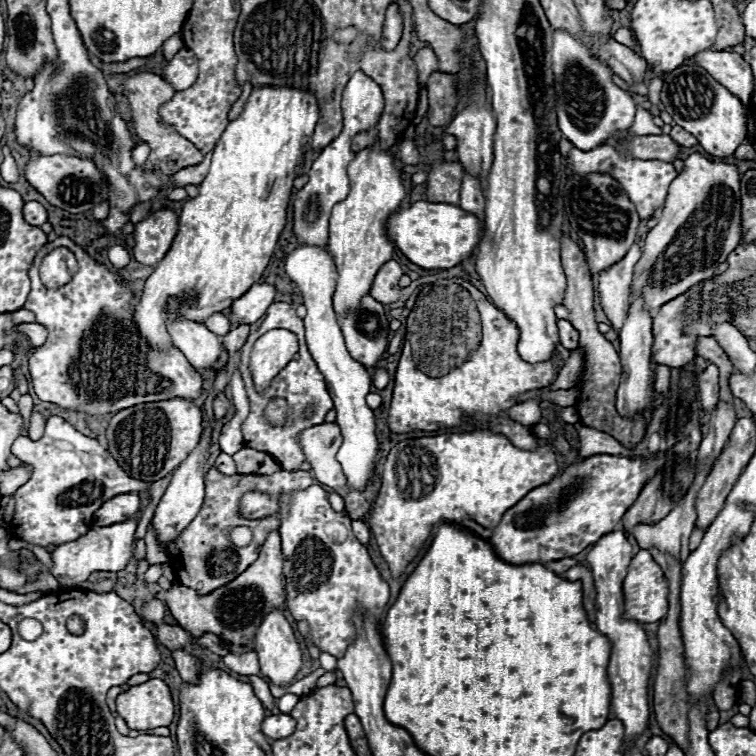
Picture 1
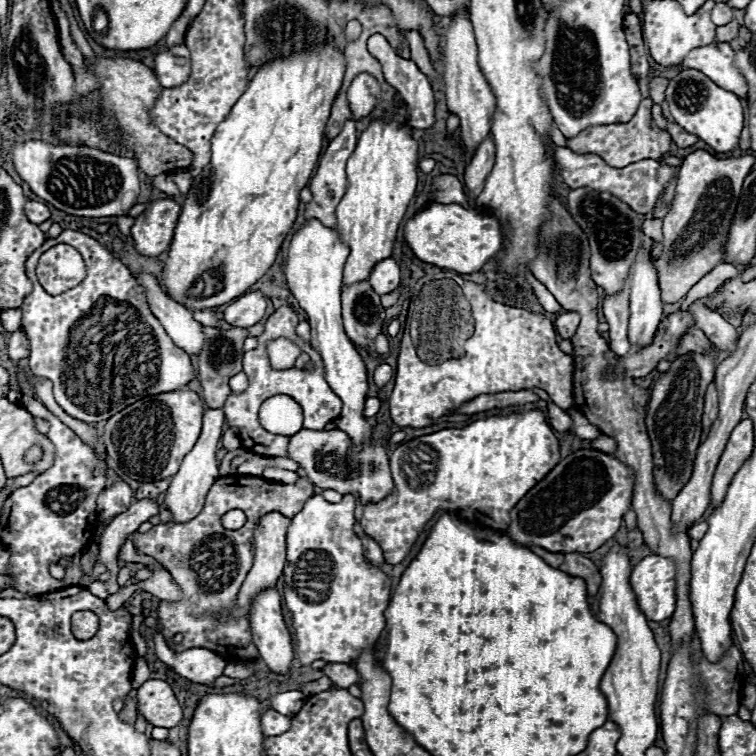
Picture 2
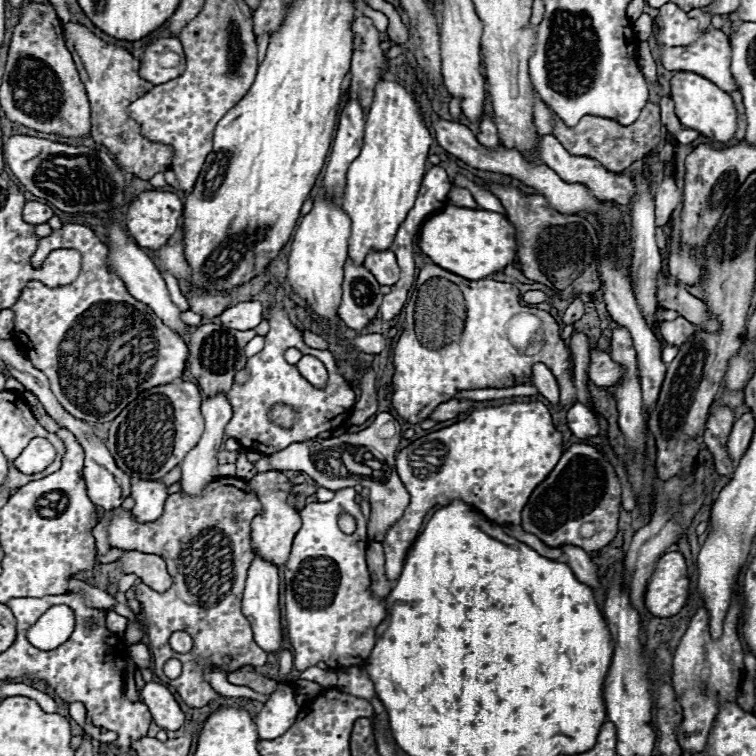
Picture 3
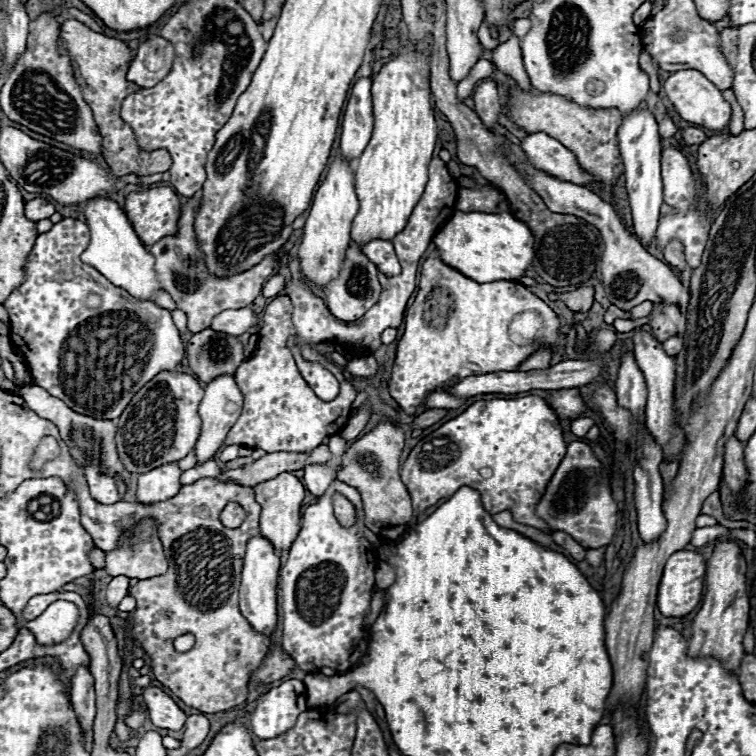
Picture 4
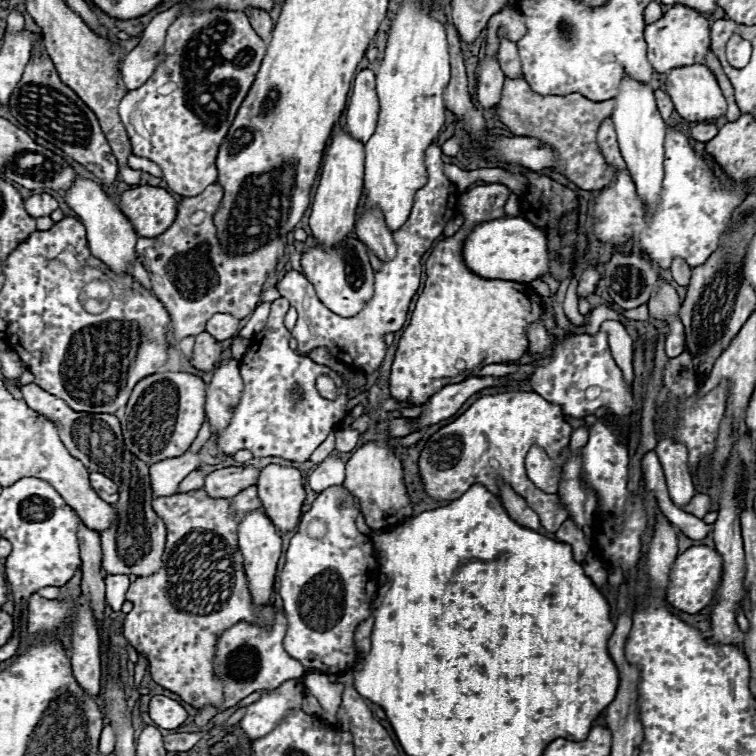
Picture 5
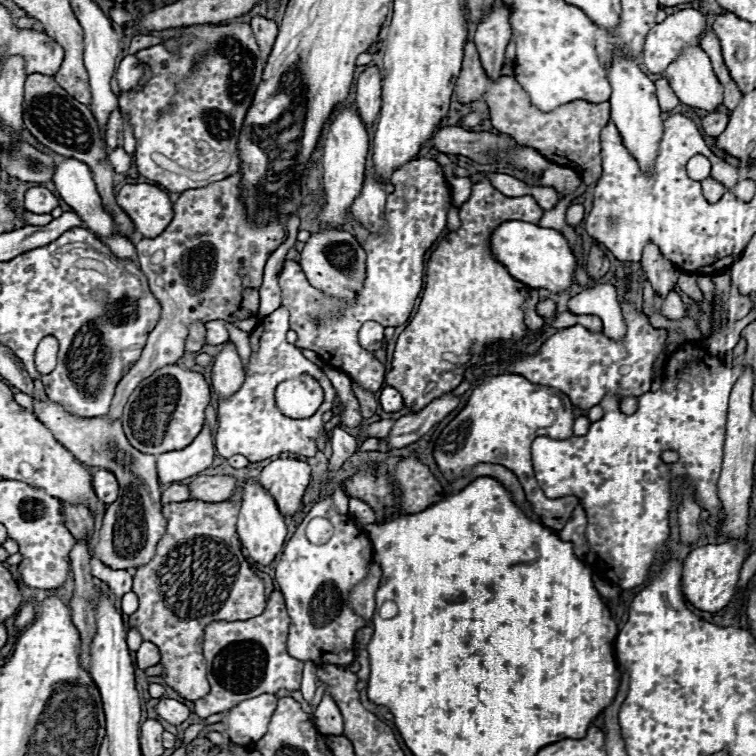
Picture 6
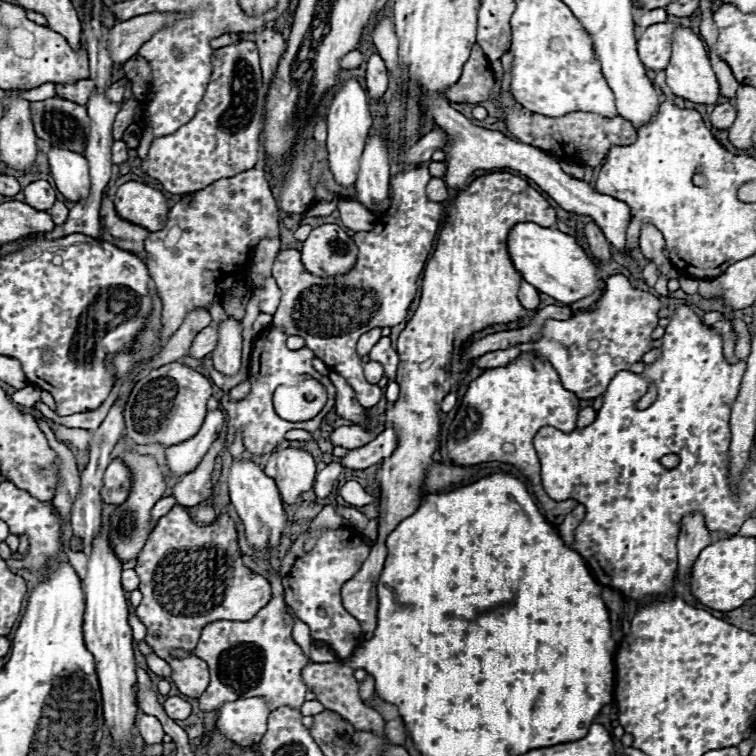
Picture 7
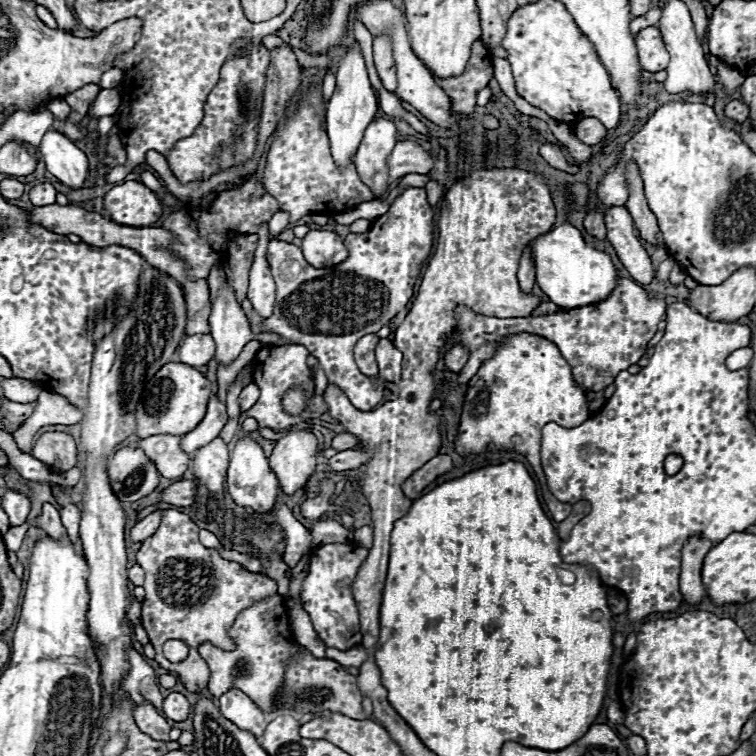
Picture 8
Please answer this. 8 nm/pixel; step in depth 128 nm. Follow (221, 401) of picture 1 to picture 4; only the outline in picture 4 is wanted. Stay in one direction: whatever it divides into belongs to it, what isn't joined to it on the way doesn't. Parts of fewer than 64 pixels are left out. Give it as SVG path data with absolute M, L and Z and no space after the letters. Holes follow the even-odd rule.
M208 328L190 338L186 358L198 380L208 384L222 374L234 374L246 356L242 354L242 344L236 336Z

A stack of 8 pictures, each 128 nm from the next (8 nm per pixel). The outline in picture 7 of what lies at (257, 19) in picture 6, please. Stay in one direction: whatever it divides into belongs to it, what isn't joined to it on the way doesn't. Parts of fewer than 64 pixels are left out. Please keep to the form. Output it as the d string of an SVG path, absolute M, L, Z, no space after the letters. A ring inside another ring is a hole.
M264 30L258 38L256 38L256 44L258 44L258 52L260 52L260 62L262 62L262 74L264 74L264 84L270 86L272 84L272 78L278 70L278 64L280 64L280 58L286 50L286 40L276 34L274 30Z

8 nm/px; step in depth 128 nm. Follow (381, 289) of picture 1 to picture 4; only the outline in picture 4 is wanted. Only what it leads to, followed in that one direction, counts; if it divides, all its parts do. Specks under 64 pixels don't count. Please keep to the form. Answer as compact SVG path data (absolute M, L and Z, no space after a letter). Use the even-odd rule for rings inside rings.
M374 238L370 242L364 244L362 252L370 258L370 262L374 262L378 266L380 272L384 272L386 276L396 276L400 274L400 264L394 252L394 246L390 240L382 240L382 238Z

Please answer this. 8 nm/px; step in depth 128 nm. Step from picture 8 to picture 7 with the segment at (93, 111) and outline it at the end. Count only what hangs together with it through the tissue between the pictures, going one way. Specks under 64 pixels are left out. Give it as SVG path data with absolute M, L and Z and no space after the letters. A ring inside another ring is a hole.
M122 80L120 82L114 82L108 90L106 90L106 98L108 98L108 102L122 102L122 98L124 98L124 86L122 86Z

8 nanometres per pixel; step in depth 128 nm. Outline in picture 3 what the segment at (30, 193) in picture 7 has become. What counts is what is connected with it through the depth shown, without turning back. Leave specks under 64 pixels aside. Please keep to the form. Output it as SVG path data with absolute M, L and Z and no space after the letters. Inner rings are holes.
M26 202L26 206L24 206L24 220L28 224L42 224L42 222L48 222L52 216L54 216L54 212L46 204Z

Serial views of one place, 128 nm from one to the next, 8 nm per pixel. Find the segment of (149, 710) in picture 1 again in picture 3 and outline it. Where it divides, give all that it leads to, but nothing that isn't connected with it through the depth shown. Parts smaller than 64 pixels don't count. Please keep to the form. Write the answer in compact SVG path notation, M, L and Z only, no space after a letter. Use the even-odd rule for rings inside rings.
M148 682L142 692L140 692L142 702L150 708L152 720L164 728L164 730L178 730L184 726L186 718L184 712L180 710L178 702L174 700L174 696L170 694L168 688L164 688L162 684L156 682Z

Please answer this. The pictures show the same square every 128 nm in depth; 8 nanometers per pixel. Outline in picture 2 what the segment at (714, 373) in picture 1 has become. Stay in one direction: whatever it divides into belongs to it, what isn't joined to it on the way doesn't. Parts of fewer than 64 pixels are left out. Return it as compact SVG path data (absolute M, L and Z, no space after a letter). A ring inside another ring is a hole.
M710 384L706 390L706 402L704 402L704 418L702 418L702 426L704 432L708 434L708 430L712 428L712 422L718 418L718 392L716 386Z

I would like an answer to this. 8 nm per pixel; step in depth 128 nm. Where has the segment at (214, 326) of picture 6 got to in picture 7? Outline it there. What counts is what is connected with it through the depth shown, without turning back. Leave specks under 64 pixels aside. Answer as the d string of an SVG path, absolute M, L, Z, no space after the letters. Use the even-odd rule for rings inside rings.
M206 326L202 332L196 334L196 338L194 338L194 342L192 342L190 350L188 350L188 356L202 360L202 358L206 358L206 356L214 350L216 342L218 342L218 332L216 332L216 328Z

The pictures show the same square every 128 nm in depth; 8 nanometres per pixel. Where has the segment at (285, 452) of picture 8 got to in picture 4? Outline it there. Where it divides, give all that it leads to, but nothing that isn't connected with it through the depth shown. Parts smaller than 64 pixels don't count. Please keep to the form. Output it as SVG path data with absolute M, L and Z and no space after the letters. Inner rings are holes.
M284 472L284 474L278 474L276 478L270 478L266 482L256 484L254 486L254 492L256 492L256 500L262 506L260 534L266 536L274 544L274 548L278 552L288 550L290 544L294 542L294 538L300 532L300 506L302 506L302 500L306 496L304 484L294 474Z

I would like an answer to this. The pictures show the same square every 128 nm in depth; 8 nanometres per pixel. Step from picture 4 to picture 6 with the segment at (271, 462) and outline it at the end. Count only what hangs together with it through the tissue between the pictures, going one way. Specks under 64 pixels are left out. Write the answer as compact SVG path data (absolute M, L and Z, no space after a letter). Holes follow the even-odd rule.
M197 475L188 484L190 488L190 500L202 500L202 502L224 502L228 500L236 488L238 480L232 476Z

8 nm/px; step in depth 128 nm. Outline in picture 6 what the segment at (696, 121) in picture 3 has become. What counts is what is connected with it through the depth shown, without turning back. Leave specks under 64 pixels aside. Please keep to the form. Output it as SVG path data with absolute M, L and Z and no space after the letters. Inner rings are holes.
M700 46L684 48L662 76L670 82L682 104L708 112L722 106L724 88L712 72L710 58Z

